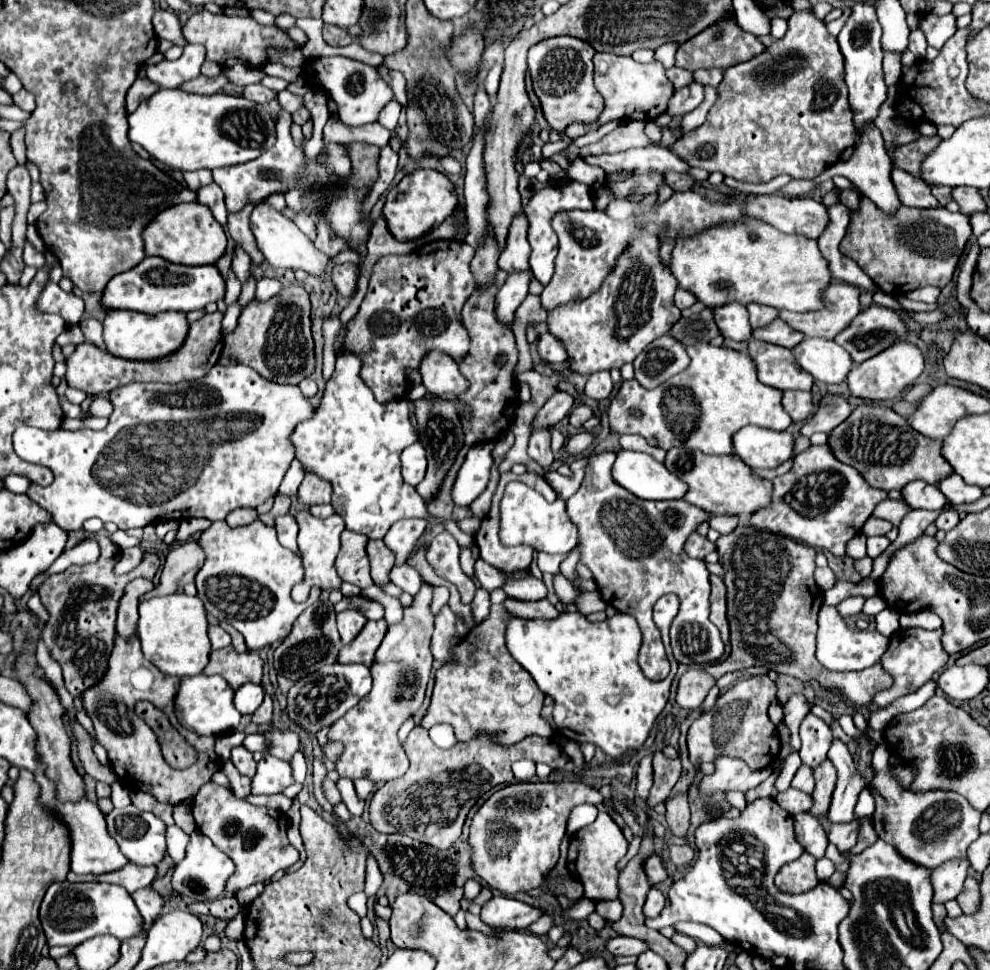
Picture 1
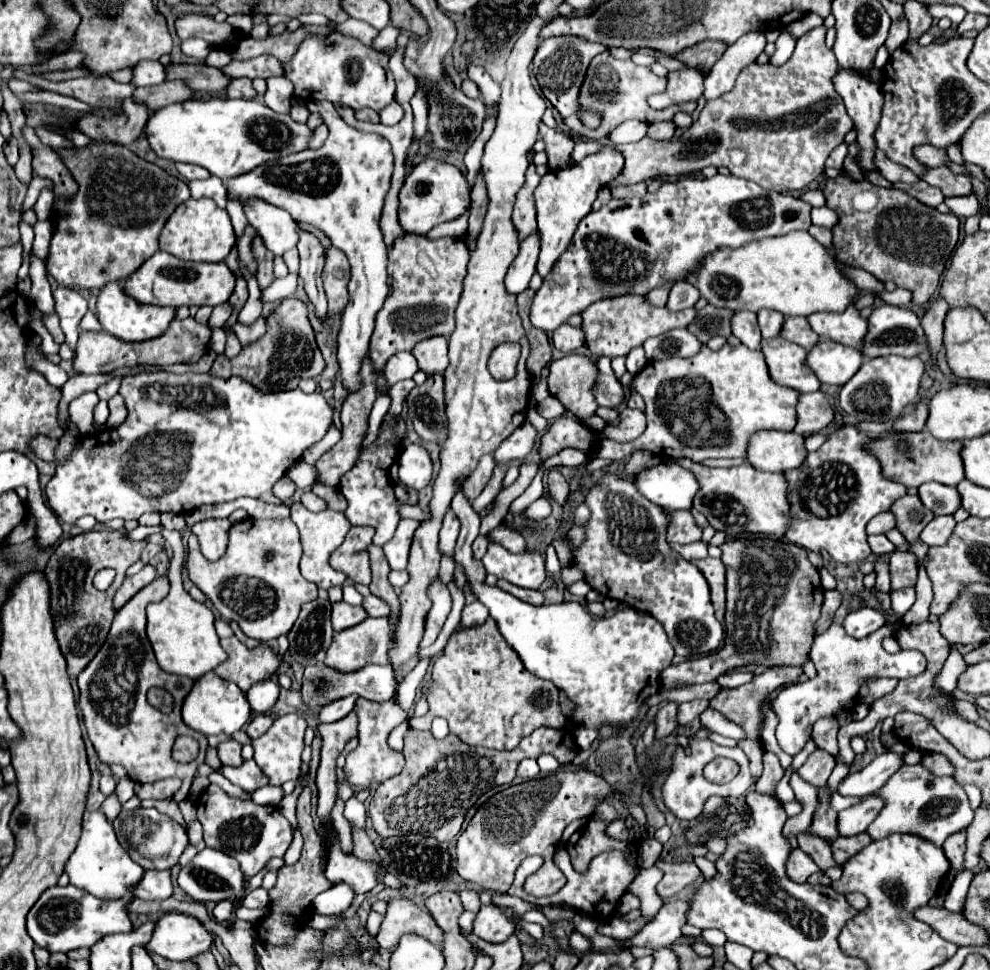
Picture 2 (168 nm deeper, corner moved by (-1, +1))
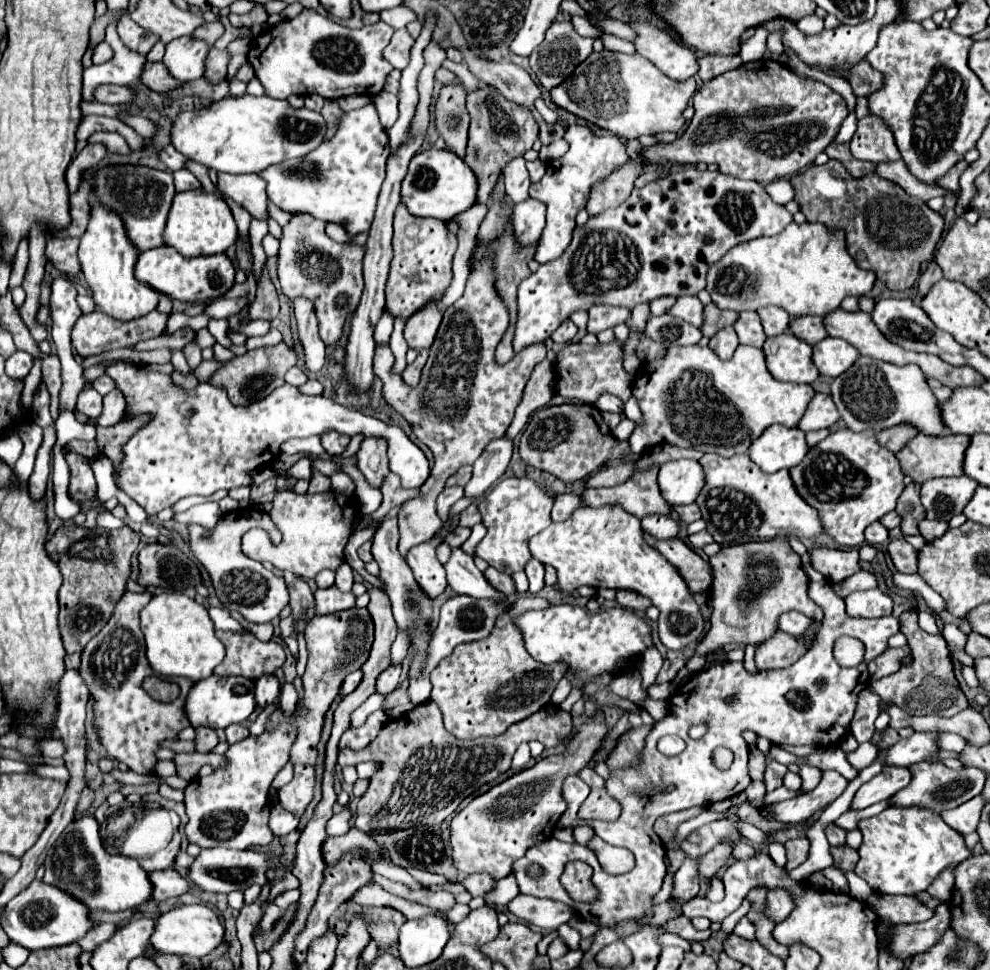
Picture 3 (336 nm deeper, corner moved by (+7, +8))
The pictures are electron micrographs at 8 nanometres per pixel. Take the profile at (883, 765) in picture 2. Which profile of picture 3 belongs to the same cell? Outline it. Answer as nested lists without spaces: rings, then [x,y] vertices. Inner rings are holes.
[[[915,732],[907,740],[899,740],[891,748],[885,750],[883,764],[885,766],[909,766],[913,762],[929,760],[937,746],[935,746],[935,732]]]

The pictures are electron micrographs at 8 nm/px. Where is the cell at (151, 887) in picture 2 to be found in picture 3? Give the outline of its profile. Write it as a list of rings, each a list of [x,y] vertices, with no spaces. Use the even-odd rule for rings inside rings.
[[[175,868],[167,870],[155,870],[149,874],[153,882],[153,898],[155,900],[167,900],[167,898],[177,898],[189,890],[189,880],[181,876]]]

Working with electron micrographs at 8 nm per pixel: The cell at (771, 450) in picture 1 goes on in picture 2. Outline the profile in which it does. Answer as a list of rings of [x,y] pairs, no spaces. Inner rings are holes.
[[[759,431],[753,435],[747,451],[747,461],[769,473],[785,473],[797,469],[807,457],[803,437],[793,431]]]

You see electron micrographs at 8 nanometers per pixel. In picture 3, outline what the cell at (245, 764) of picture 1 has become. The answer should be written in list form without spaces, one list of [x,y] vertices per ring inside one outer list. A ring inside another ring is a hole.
[[[197,728],[197,738],[195,738],[195,742],[197,742],[197,752],[211,752],[211,750],[217,746],[219,738],[217,738],[215,730]]]

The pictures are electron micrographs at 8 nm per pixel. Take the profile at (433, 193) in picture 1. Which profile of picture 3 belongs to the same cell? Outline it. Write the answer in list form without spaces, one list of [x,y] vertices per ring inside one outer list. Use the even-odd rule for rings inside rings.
[[[423,150],[415,154],[409,162],[407,176],[401,184],[401,202],[409,210],[411,216],[417,218],[439,218],[451,220],[453,216],[465,212],[475,204],[477,194],[477,178],[465,166],[465,162],[451,150]]]

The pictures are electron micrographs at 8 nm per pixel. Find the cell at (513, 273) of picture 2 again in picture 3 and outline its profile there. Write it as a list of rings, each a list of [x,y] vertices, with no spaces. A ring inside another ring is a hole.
[[[529,198],[529,202],[515,204],[511,222],[513,222],[513,236],[517,246],[525,248],[537,244],[545,228],[545,206],[541,206],[541,202],[533,198]]]

